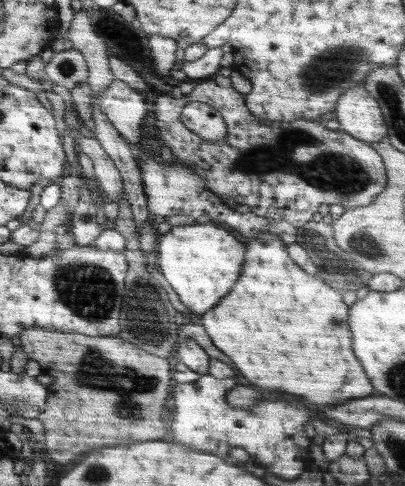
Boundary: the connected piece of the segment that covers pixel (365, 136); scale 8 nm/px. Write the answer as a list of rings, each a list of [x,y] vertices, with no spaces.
[[[361,84],[346,90],[336,105],[339,130],[372,145],[384,140],[389,126],[377,103]]]

